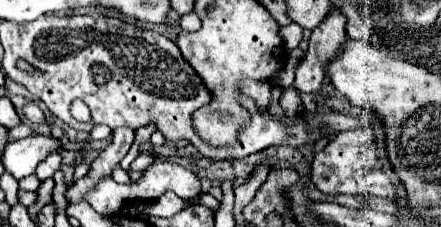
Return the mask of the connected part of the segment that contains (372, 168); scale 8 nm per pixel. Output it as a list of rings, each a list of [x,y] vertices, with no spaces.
[[[357,128],[353,132],[334,135],[325,148],[315,154],[311,162],[311,174],[317,190],[325,194],[389,196],[389,178],[381,172],[381,164],[377,162],[373,148],[373,132],[369,128]]]

